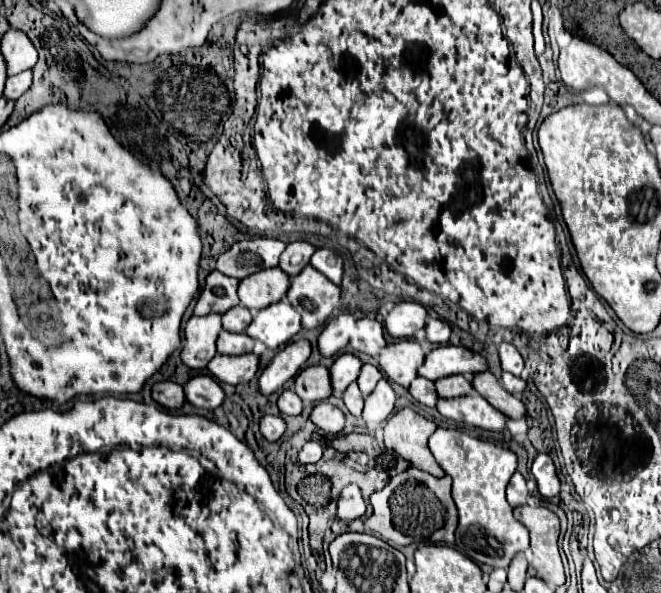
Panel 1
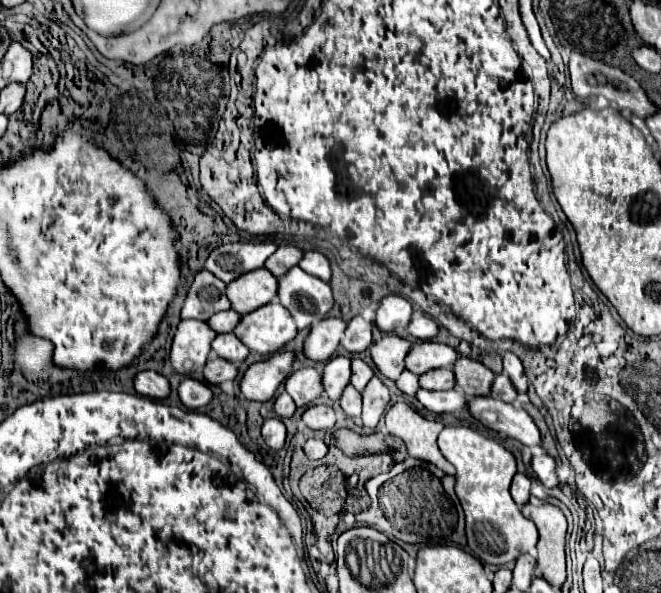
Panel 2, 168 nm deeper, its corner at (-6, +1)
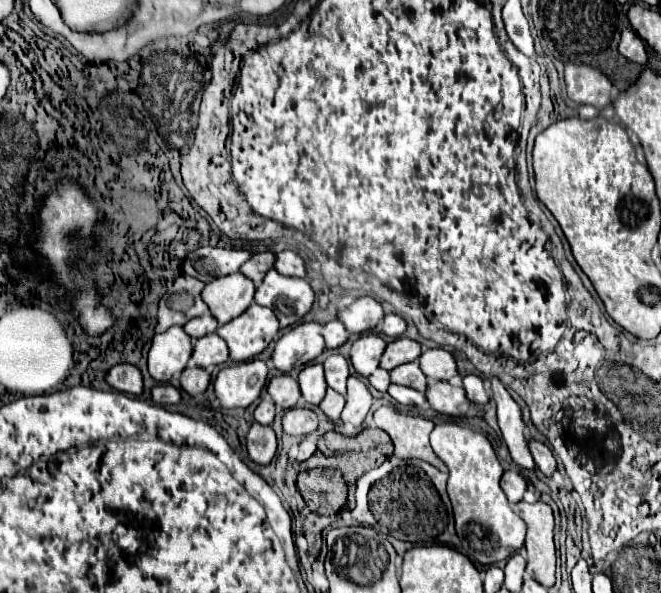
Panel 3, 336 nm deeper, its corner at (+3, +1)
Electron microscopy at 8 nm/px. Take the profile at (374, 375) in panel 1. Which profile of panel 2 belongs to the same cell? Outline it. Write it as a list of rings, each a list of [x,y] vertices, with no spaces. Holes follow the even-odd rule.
[[[353,357],[353,359],[351,359],[351,381],[349,381],[349,383],[351,383],[357,391],[363,391],[365,385],[367,385],[367,381],[369,381],[371,377],[373,377],[373,369],[371,369],[365,361]]]

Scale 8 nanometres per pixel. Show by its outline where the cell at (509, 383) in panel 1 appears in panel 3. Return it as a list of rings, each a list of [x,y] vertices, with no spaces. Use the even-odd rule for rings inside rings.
[[[466,375],[466,377],[464,377],[464,389],[466,389],[468,399],[474,401],[474,403],[486,405],[486,403],[490,401],[490,395],[488,395],[486,389],[484,389],[484,381],[482,381],[482,377],[478,377],[478,375]]]

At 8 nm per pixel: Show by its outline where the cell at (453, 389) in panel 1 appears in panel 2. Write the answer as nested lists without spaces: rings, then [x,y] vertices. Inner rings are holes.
[[[431,369],[429,373],[419,375],[419,387],[431,391],[449,391],[455,387],[455,377],[451,369]]]

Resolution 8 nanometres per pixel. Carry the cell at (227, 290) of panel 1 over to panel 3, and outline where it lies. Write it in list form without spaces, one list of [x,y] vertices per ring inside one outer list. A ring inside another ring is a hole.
[[[182,273],[158,305],[156,333],[164,333],[172,325],[186,325],[190,319],[208,313],[208,305],[202,299],[204,283]]]

